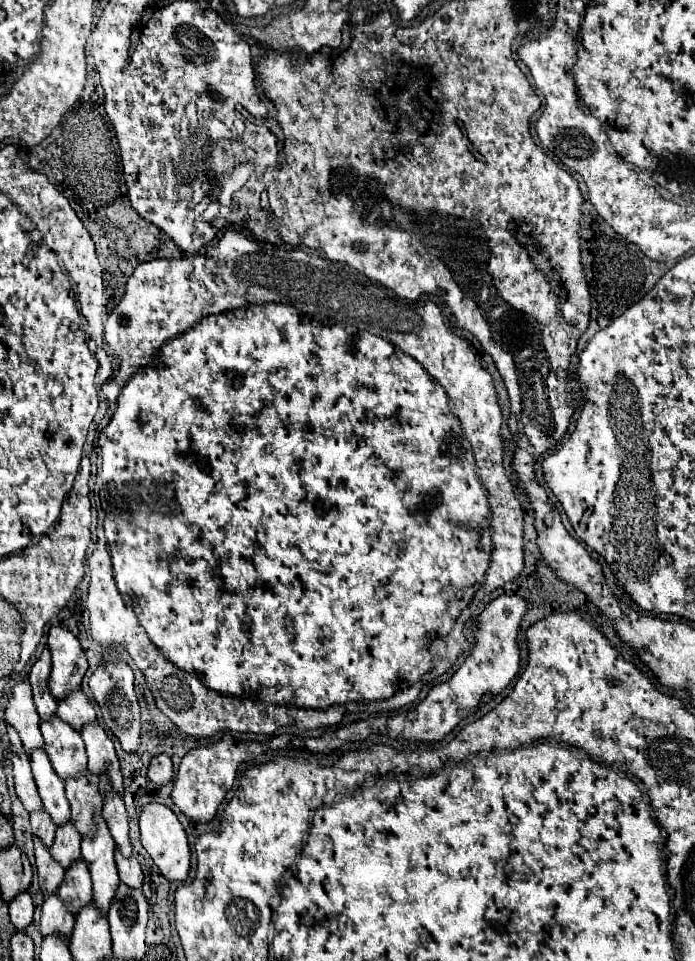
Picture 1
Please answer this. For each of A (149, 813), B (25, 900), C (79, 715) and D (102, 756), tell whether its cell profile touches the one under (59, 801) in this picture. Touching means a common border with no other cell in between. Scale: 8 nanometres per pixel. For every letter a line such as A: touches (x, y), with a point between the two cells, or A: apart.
A: apart
B: apart
C: apart
D: apart

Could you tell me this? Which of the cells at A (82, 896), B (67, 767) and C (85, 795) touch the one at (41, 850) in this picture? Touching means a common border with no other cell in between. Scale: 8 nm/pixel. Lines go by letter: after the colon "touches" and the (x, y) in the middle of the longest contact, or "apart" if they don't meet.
A: touches (62, 880)
B: apart
C: apart

